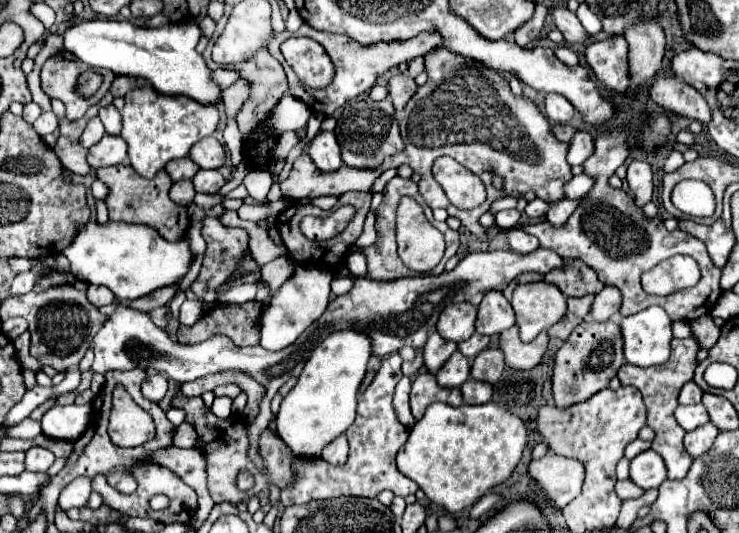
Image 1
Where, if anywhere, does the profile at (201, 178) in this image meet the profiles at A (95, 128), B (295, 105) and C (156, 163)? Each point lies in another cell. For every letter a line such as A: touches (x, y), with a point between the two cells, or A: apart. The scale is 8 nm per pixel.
A: apart
B: apart
C: apart

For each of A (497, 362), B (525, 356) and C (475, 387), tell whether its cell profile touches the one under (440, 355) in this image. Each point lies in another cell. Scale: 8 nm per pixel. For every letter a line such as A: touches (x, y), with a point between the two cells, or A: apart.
A: apart
B: apart
C: apart

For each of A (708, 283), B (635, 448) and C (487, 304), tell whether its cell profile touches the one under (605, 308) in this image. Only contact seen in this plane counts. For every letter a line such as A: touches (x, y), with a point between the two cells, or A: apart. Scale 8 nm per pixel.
A: touches (621, 295)
B: apart
C: apart

